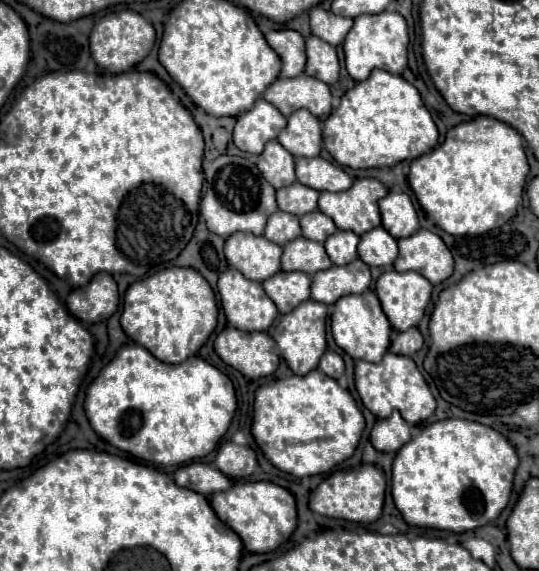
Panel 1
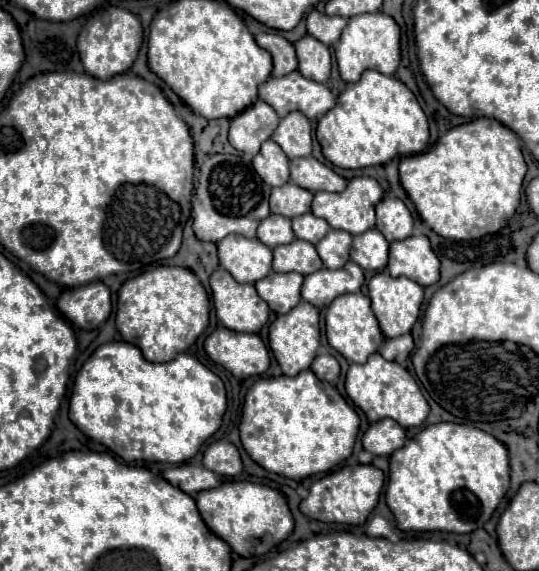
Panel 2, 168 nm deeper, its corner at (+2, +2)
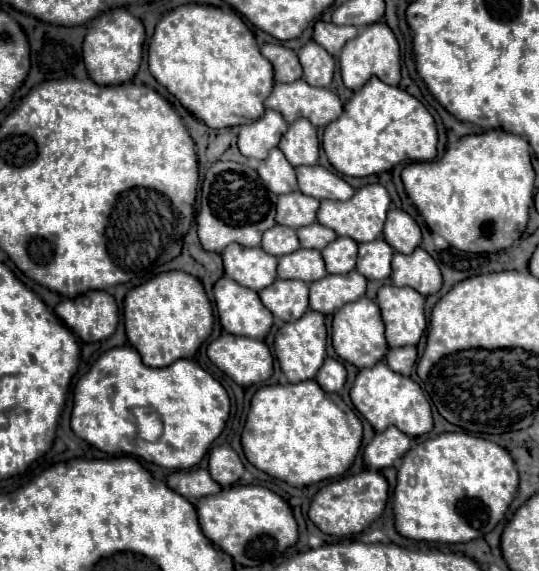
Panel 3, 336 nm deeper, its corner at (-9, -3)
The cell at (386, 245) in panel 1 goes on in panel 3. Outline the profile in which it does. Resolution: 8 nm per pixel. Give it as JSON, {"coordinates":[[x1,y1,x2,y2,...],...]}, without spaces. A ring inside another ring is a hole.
{"coordinates":[[371,240,359,244,357,270,367,276,367,280,387,280,391,276,391,260,395,250,383,240]]}

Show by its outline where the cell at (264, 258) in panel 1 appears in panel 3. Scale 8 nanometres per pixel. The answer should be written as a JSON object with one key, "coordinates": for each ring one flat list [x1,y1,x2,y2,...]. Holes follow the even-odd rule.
{"coordinates":[[229,244,223,250,223,266,225,276,255,292,271,286,277,278,277,256,267,254,263,248]]}

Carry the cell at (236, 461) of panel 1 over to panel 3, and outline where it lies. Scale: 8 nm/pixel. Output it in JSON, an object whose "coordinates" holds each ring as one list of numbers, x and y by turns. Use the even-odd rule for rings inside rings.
{"coordinates":[[213,446,209,452,209,472,223,488,235,484,243,476,243,462,231,446]]}

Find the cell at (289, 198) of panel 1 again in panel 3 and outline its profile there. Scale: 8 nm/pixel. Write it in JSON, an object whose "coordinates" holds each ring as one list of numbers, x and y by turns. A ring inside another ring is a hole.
{"coordinates":[[289,192,279,196,277,202,277,224,289,228,309,226,317,220,319,200,313,196,305,196,303,192]]}

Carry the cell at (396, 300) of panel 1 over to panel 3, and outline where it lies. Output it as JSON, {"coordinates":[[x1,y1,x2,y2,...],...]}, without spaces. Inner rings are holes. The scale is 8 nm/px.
{"coordinates":[[385,284,379,288,377,304,385,320,385,336,391,348,417,344,427,328,425,296,415,288]]}

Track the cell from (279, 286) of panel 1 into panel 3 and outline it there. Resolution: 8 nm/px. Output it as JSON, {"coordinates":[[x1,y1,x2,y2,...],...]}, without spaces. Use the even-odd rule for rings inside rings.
{"coordinates":[[277,278,271,286,261,290,259,296,271,314,283,322,299,320,299,316,309,310,309,284,303,280]]}

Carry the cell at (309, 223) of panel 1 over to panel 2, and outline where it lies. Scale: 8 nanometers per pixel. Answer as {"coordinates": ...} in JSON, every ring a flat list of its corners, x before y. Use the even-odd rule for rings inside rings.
{"coordinates":[[312,213,300,215,296,219,292,219,292,231,298,239,304,239,308,243,318,243,326,233,328,233,328,223,320,217,314,217]]}

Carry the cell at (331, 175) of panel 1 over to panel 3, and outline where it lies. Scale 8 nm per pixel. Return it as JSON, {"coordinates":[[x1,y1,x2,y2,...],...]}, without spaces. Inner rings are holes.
{"coordinates":[[315,164,315,166,299,166,297,168,299,190,307,196,315,196,317,200,349,200,353,196,353,188,335,172]]}

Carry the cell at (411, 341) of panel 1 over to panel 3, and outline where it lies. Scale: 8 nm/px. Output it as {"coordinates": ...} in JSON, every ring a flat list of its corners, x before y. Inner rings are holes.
{"coordinates":[[399,346,399,348,391,348,385,356,387,366,393,372,399,372,403,376,409,376,415,362,417,362,417,348,415,346]]}

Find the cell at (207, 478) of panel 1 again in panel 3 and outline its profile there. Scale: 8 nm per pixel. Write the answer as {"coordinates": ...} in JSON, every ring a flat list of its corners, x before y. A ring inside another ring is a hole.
{"coordinates":[[197,468,187,472,171,472,167,476,167,486,191,502,197,502,203,496,219,494,221,486,211,478,209,470]]}

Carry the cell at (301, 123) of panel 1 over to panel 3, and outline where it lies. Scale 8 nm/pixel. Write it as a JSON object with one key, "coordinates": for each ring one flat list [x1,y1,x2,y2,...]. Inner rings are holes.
{"coordinates":[[303,118,295,120,283,134,279,148,293,166,313,166,319,158,319,138,315,126]]}

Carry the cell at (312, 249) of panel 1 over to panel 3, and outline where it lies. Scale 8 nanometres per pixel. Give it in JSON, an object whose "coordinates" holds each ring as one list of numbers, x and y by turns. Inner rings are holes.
{"coordinates":[[299,248,299,250,279,258,277,274,279,274,279,278,299,278,299,280,311,284,311,282,327,276,327,268,325,268,325,262,323,262,323,256,319,250]]}

